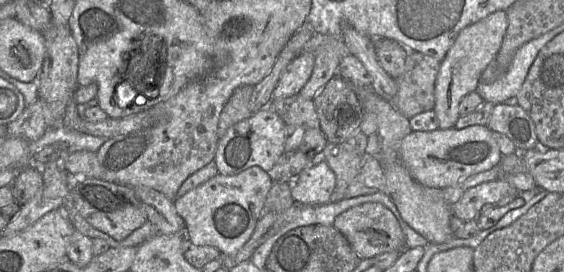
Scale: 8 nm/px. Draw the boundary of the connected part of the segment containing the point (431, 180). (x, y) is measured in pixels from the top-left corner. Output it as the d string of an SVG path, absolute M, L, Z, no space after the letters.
M473 125L463 129L412 131L400 145L400 159L420 184L444 189L480 172L496 167L502 154L488 126Z

